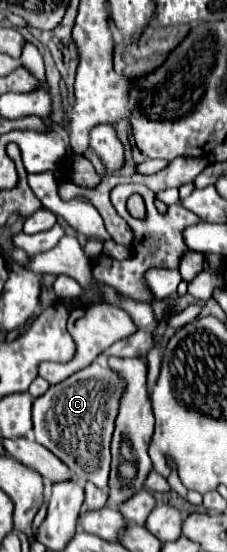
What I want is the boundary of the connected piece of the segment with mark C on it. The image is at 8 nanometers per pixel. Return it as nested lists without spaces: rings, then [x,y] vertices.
[[[94,361],[86,369],[70,375],[66,381],[50,385],[42,397],[34,399],[34,439],[66,463],[76,479],[90,481],[98,489],[106,491],[110,473],[110,437],[114,433],[120,399],[122,377],[118,377],[110,367],[102,367]]]

